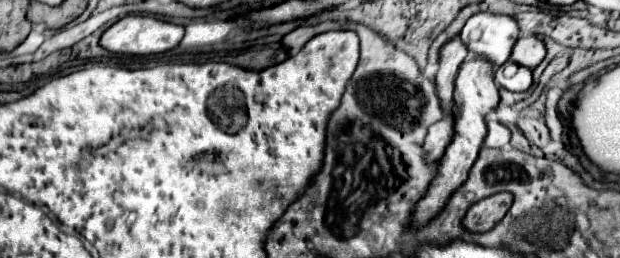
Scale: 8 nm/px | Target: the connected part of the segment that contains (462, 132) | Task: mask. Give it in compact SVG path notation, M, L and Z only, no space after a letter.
M472 59L468 63L462 65L458 77L456 77L456 87L454 87L454 99L456 105L452 109L454 113L454 125L456 125L456 133L452 143L448 145L446 153L442 155L440 163L442 167L438 169L438 179L434 179L434 183L430 185L426 199L422 199L422 203L418 203L418 219L414 219L414 223L422 225L426 223L426 219L432 219L444 205L446 199L450 197L450 191L454 191L454 187L462 185L470 167L474 165L478 151L484 145L486 139L486 115L490 111L496 109L496 105L500 103L500 95L498 95L498 87L494 85L494 79L490 75L490 63L478 63L478 59Z

